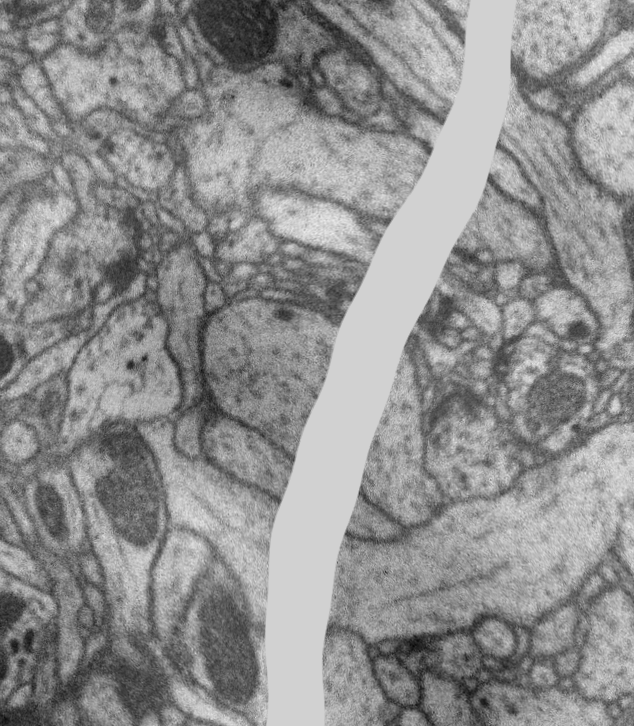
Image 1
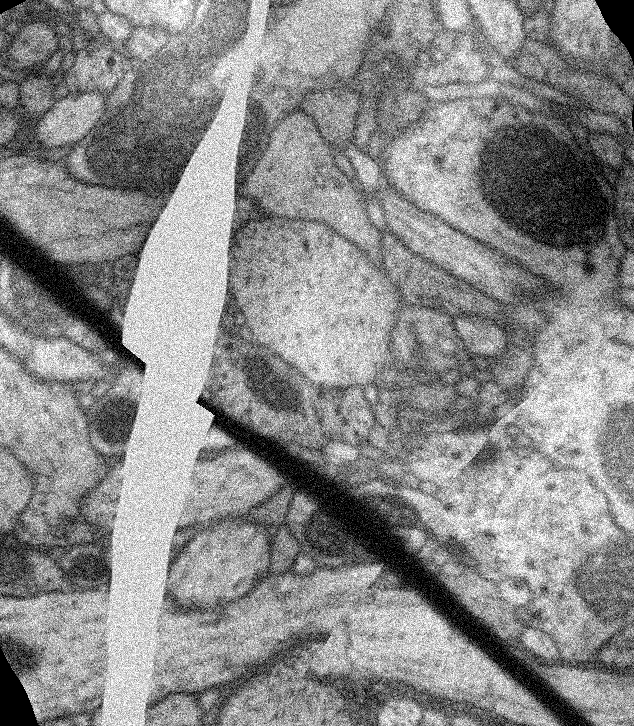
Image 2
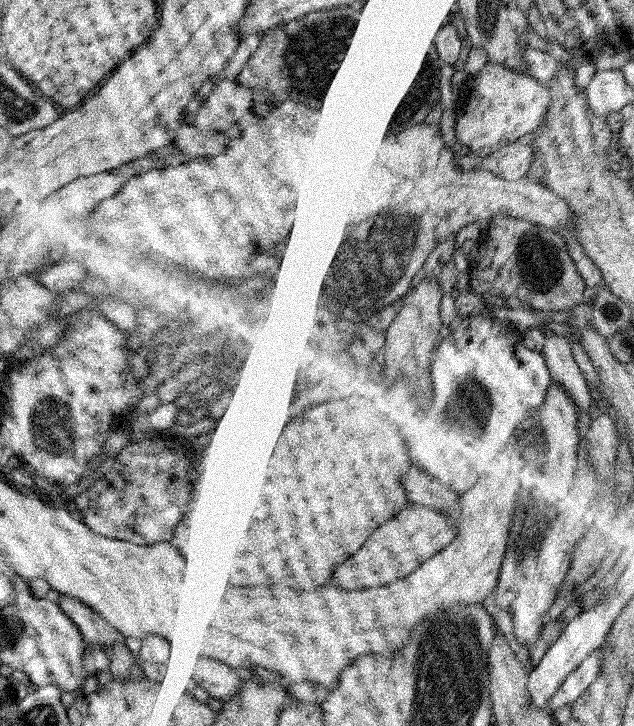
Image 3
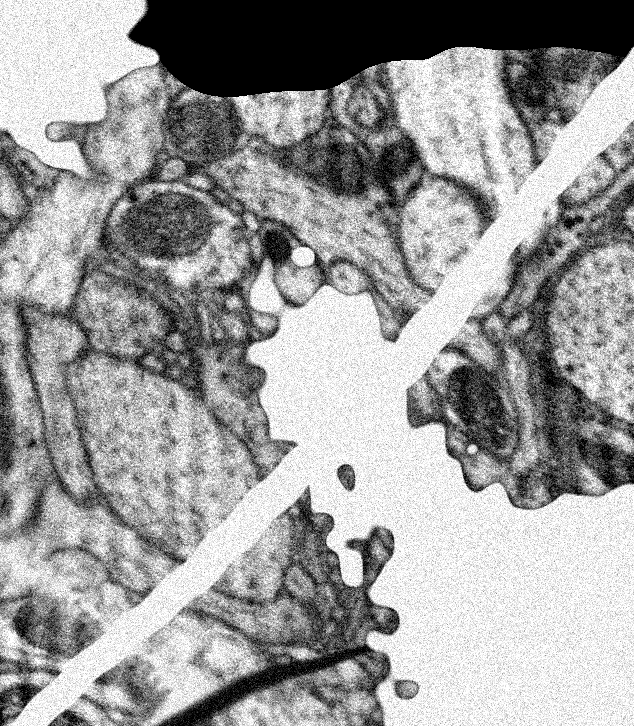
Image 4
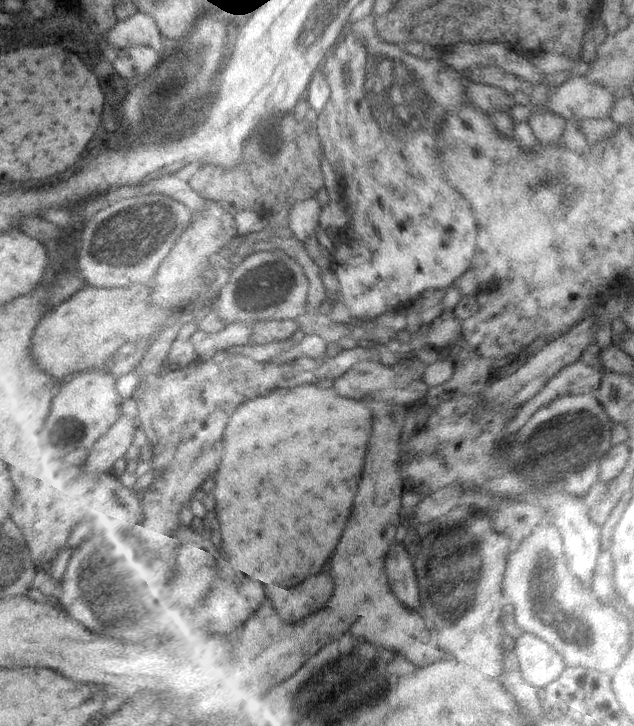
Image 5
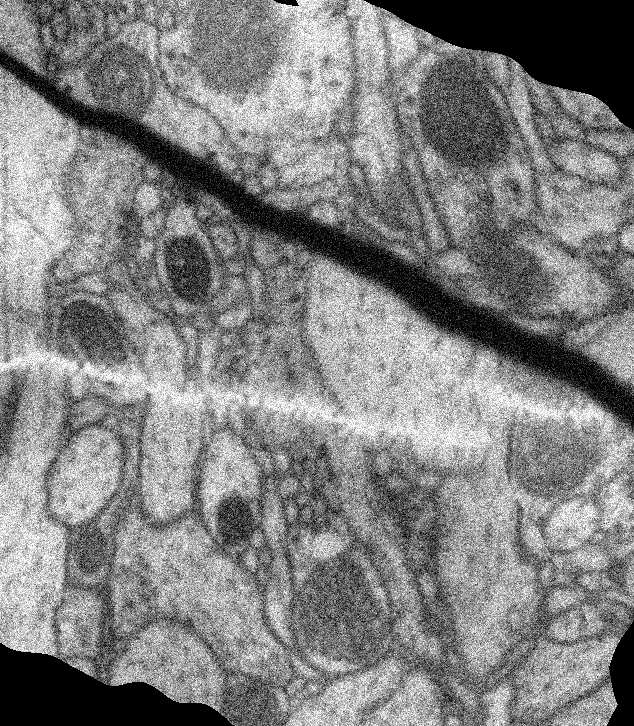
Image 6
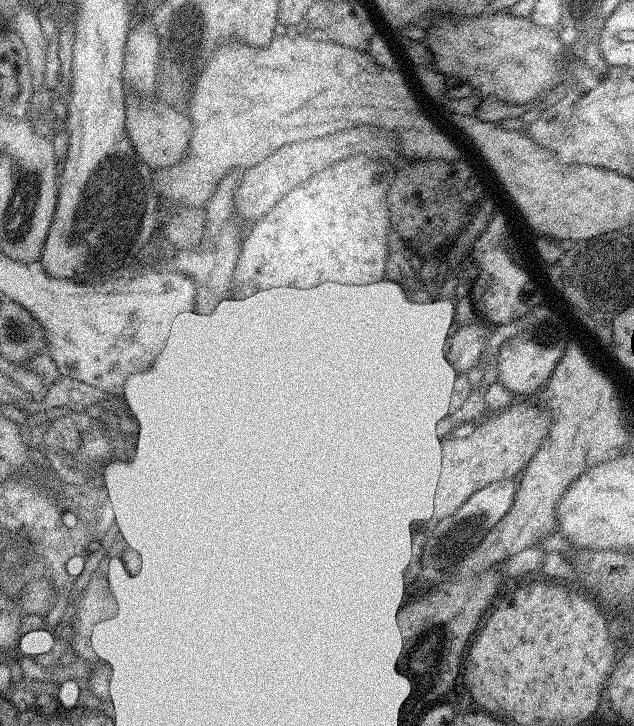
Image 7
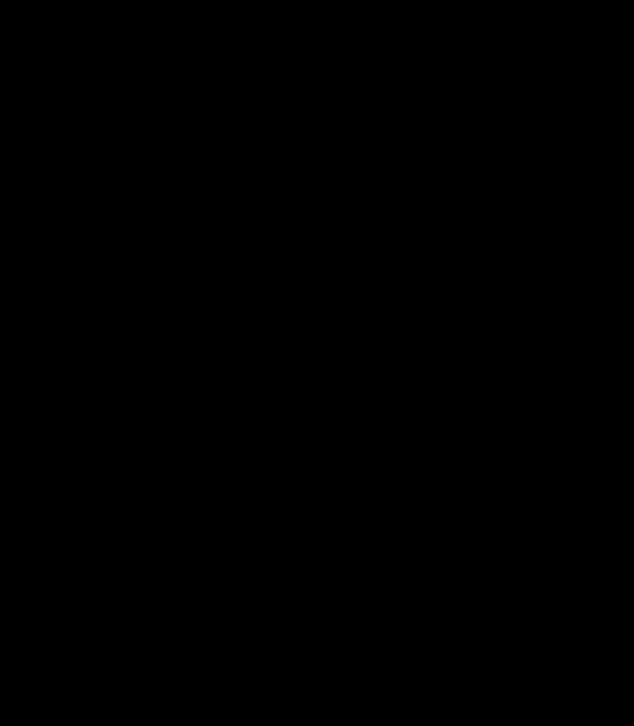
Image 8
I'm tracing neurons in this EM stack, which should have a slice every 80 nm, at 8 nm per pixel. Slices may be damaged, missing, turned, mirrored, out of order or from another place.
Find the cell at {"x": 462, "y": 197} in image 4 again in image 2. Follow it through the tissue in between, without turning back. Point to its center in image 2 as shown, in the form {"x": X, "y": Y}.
{"x": 218, "y": 563}

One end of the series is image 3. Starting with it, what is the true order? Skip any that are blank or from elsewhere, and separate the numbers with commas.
3, 1, 7, 4, 5, 6, 2

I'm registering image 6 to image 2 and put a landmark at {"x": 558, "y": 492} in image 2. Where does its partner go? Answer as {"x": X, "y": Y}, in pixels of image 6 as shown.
{"x": 198, "y": 144}

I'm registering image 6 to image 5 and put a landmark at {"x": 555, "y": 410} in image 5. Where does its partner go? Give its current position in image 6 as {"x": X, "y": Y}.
{"x": 418, "y": 96}

